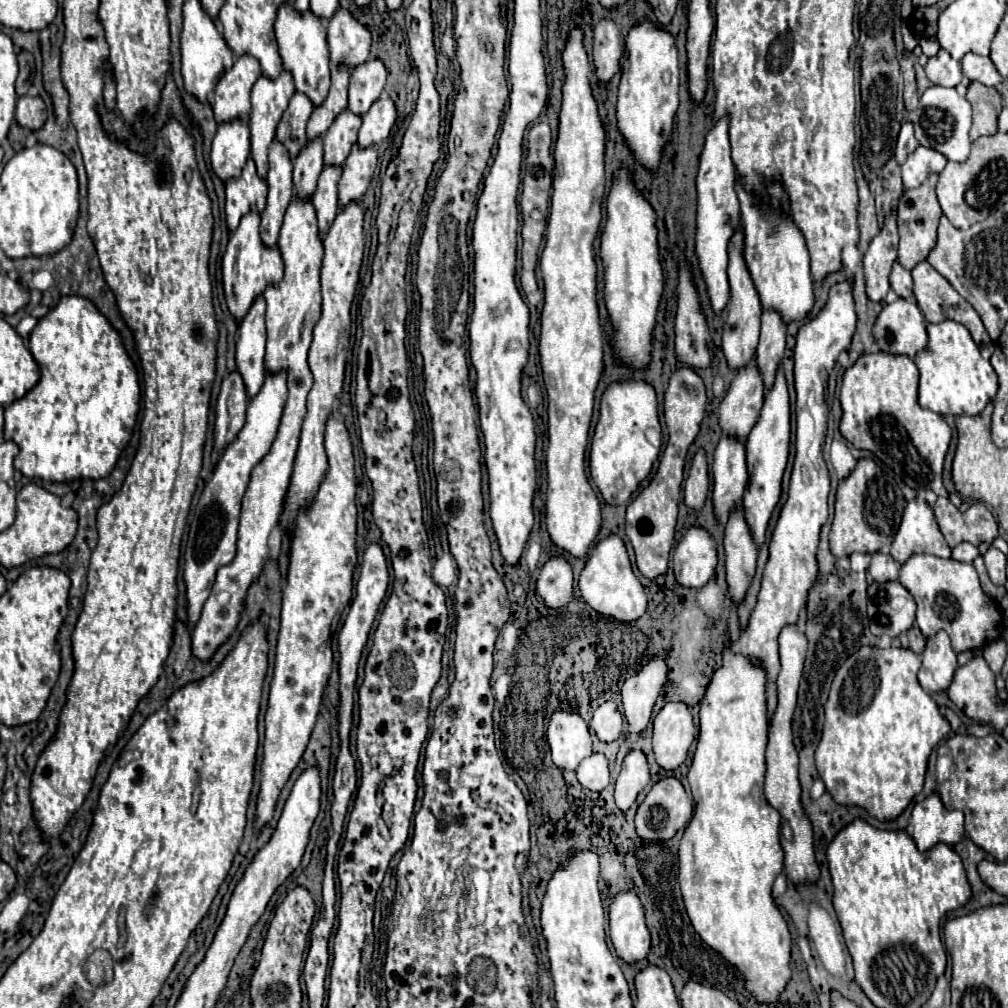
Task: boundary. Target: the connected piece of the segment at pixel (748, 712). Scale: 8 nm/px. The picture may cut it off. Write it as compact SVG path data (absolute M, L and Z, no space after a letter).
M731 649L723 651L723 667L715 671L701 703L701 729L693 765L687 775L695 799L695 813L679 843L679 885L687 915L699 937L741 971L745 989L759 1003L777 1003L791 981L791 935L787 921L771 897L773 881L783 871L783 849L779 843L781 815L763 797L769 733L765 683L765 671L757 663L747 661Z

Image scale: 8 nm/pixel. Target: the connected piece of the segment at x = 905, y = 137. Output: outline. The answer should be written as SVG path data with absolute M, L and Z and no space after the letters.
M903 123L901 133L899 133L899 139L897 139L897 147L895 147L897 163L903 165L905 159L907 159L907 155L913 153L917 149L917 145L919 145L919 141L913 135L913 125L911 123Z

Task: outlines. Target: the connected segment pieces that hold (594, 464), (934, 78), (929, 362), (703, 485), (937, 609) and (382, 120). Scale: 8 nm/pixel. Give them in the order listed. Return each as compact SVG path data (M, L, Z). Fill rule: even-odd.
M627 381L611 385L601 397L599 421L591 441L589 473L609 505L623 505L651 473L661 451L661 425L657 417L657 397L651 385Z
M939 49L939 53L929 59L929 63L925 65L925 73L933 85L941 87L957 87L963 77L961 63L951 59L945 49Z
M957 321L927 325L929 345L917 353L915 365L921 373L919 405L939 415L979 415L997 393L997 375L987 359L981 357L971 333Z
M699 451L693 457L691 469L689 469L689 477L683 485L683 497L685 497L685 505L693 511L699 511L707 499L707 491L709 491L709 475L707 475L707 461L705 461L705 453Z
M913 555L899 573L899 583L913 595L917 603L917 625L931 639L941 629L947 631L955 653L983 649L1005 631L1003 611L981 587L973 563L955 559L939 559L933 555Z
M389 97L377 99L369 113L363 117L363 125L359 129L359 149L365 149L373 143L381 143L389 137L389 131L395 123L395 105Z

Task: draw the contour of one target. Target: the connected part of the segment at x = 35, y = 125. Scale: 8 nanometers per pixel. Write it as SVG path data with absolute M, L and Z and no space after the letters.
M19 97L17 101L17 123L21 127L27 127L31 131L37 131L45 125L47 113L45 113L45 103L41 97Z

